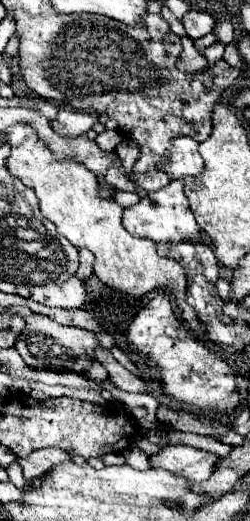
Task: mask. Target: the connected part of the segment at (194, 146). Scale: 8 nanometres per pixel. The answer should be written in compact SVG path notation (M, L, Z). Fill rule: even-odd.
M176 137L172 139L172 147L168 151L170 165L164 169L170 179L184 179L186 175L200 175L204 169L202 157L198 153L198 143L192 137Z

